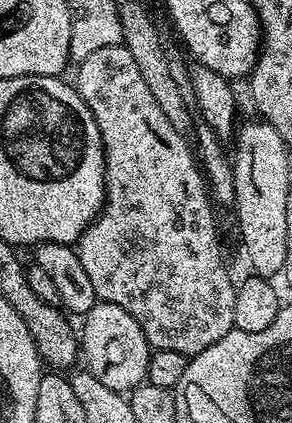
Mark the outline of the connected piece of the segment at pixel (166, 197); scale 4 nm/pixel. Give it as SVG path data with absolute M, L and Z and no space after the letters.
M124 44L102 47L102 51L94 51L94 55L79 62L77 69L80 70L76 73L74 88L86 103L86 107L90 107L90 111L98 123L98 131L102 135L104 144L104 205L90 228L80 236L78 252L82 259L82 268L86 270L86 275L90 275L90 283L94 283L94 291L99 300L114 303L118 307L122 307L122 311L130 311L130 315L134 315L138 327L142 327L152 349L178 351L182 356L190 359L196 353L206 351L206 347L210 347L210 343L218 343L218 339L222 339L222 335L226 335L234 328L236 285L234 280L232 281L231 275L228 274L227 267L224 266L223 255L220 254L220 237L216 234L216 217L212 214L214 205L210 200L203 172L190 145L184 142L187 141L185 134L174 131L174 127L170 127L170 119L166 119L166 115L162 115L162 107L158 107L154 95L150 95L150 87L146 87L138 67L134 64L134 58L130 56L130 51Z

